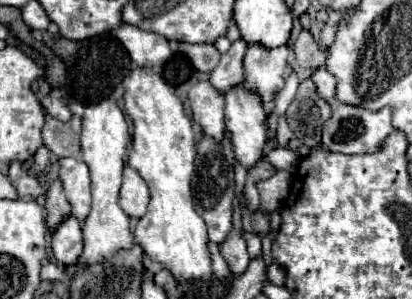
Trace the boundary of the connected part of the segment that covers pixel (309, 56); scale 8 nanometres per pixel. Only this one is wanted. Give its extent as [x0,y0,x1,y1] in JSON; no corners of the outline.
[294,30,328,70]

